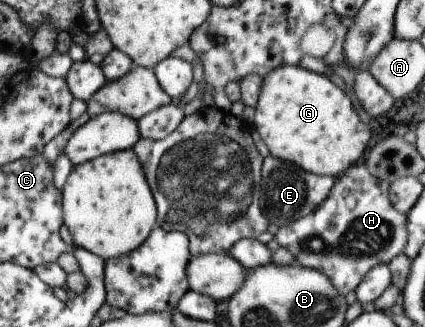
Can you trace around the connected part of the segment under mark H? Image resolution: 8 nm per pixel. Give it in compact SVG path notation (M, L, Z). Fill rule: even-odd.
M360 161L334 179L329 194L325 196L323 202L317 204L311 214L295 219L287 226L277 228L275 234L271 235L271 240L276 241L281 248L289 250L289 254L293 256L293 263L317 270L331 282L331 286L333 286L333 290L337 290L337 294L345 296L355 289L369 268L383 264L388 265L391 258L401 256L401 250L407 242L405 215L393 210L388 198L388 186L389 183L369 174Z

